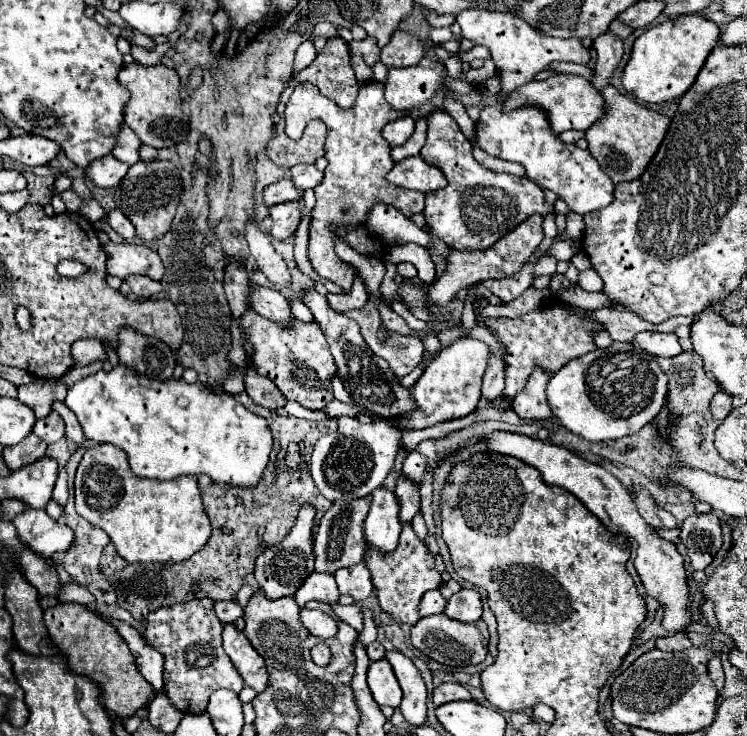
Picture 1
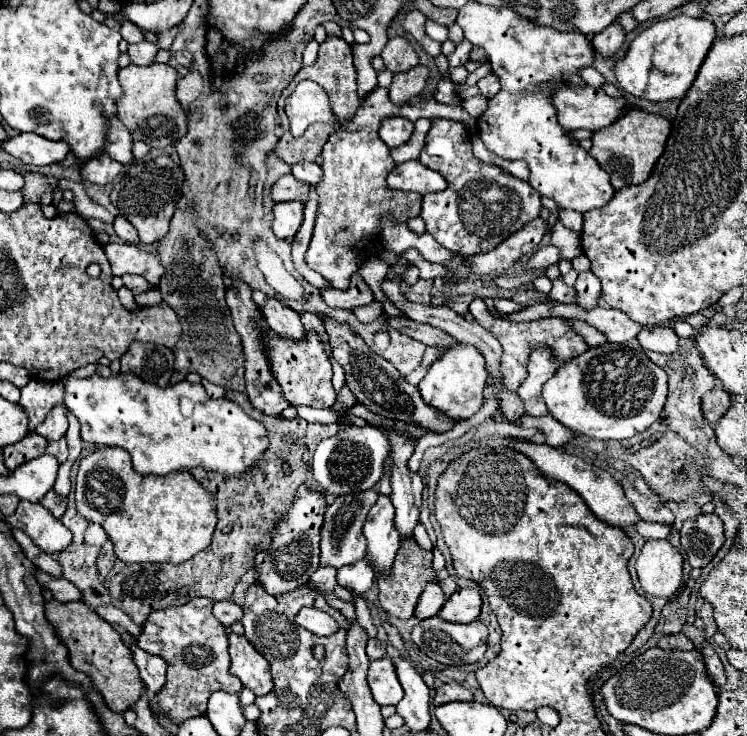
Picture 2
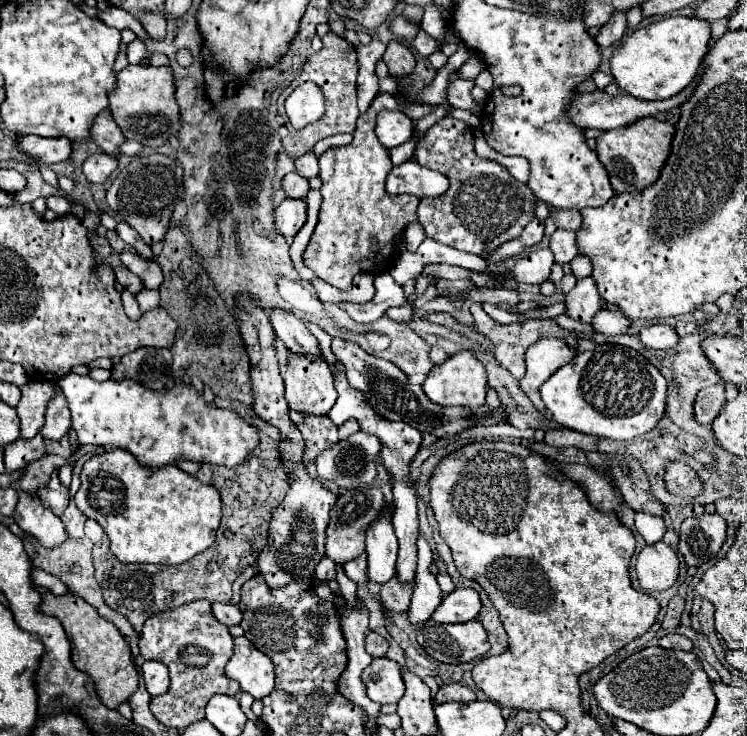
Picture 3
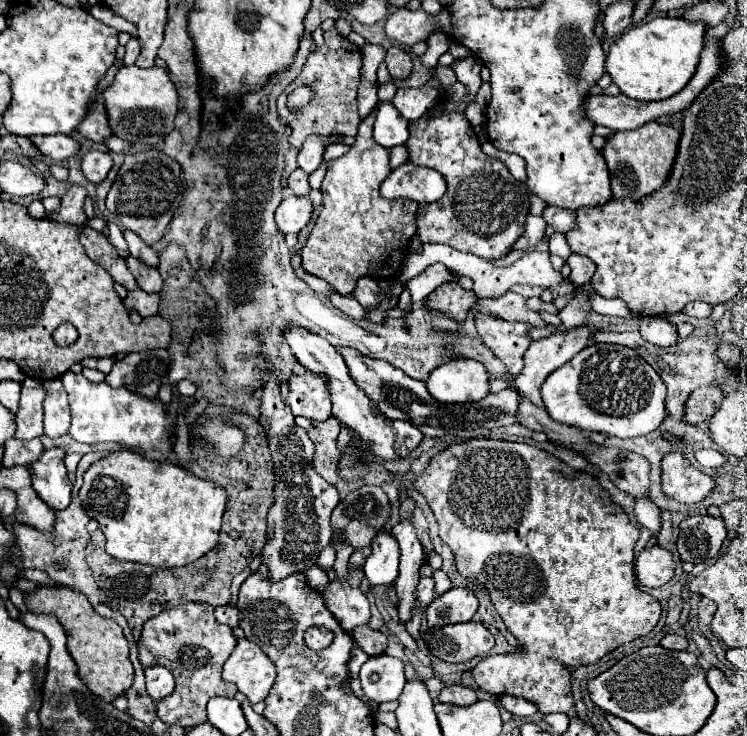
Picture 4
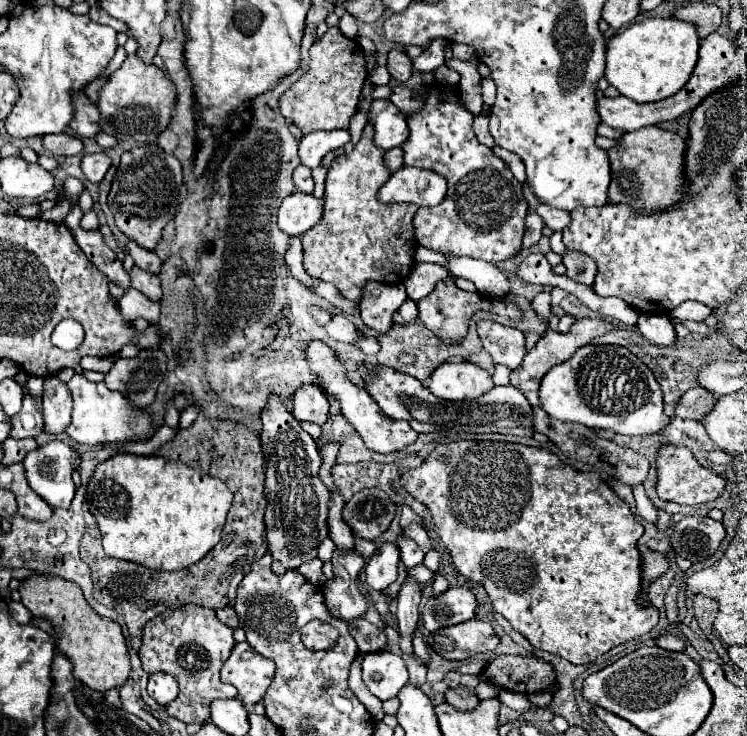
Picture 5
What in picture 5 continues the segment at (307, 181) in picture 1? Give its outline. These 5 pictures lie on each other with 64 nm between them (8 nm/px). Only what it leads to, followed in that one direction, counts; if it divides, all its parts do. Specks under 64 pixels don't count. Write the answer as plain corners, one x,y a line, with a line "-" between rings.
312,132
300,140
300,160
306,168
314,170
320,166
320,160
326,152
342,148
350,140
348,132

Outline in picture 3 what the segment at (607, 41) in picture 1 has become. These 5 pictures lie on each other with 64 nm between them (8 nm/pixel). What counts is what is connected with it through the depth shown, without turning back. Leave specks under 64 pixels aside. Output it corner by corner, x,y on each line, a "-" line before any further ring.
616,12
616,16
612,16
612,22
608,22
596,36
596,44
600,48
608,48
614,46
626,32
626,16
620,12

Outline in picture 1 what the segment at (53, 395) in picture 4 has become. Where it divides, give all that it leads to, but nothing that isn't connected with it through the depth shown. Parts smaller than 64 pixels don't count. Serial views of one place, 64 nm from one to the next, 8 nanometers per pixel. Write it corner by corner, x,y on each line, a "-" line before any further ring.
50,412
46,418
36,420
32,432
40,440
44,440
46,444
52,444
52,442
58,442
64,436
64,422
62,422
58,412

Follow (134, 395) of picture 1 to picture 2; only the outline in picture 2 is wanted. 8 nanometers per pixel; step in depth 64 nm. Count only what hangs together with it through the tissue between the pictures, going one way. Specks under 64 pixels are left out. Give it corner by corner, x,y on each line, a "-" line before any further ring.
118,372
116,376
102,378
100,374
88,378
68,376
66,382
66,398
64,404
72,410
82,426
80,434
84,442
98,446
120,446
132,456
134,470
142,476
170,476
176,472
204,468
206,472
216,472
228,478
244,476
250,470
256,470
264,452
268,450
268,432
262,422
250,418
236,402
228,398
208,398
202,384
190,384
186,380
178,384
158,386
152,382
144,382
142,378
126,372

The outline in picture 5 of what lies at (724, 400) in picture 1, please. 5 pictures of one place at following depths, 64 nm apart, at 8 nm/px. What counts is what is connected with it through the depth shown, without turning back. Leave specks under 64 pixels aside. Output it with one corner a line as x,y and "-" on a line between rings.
692,388
680,398
680,404
676,404
676,416
684,420
702,422
708,416
708,412
712,412
716,398
718,396
714,396
704,388

